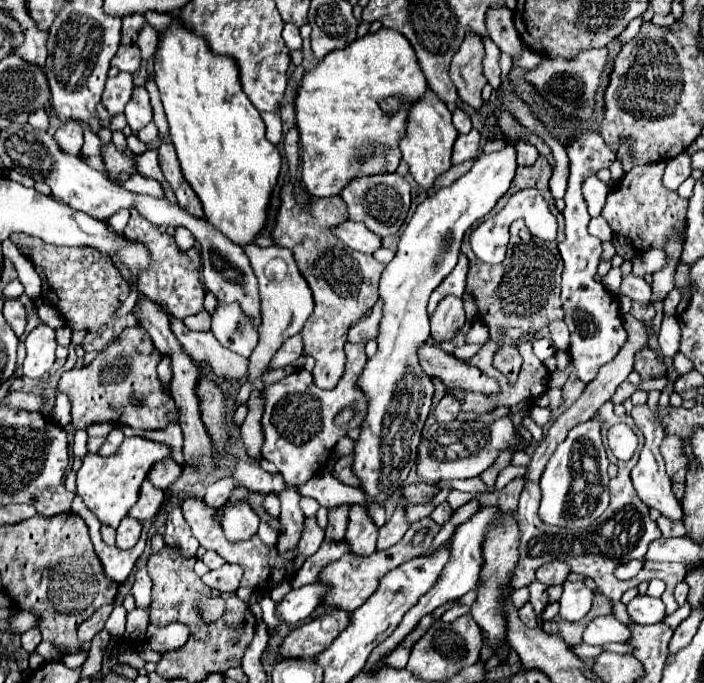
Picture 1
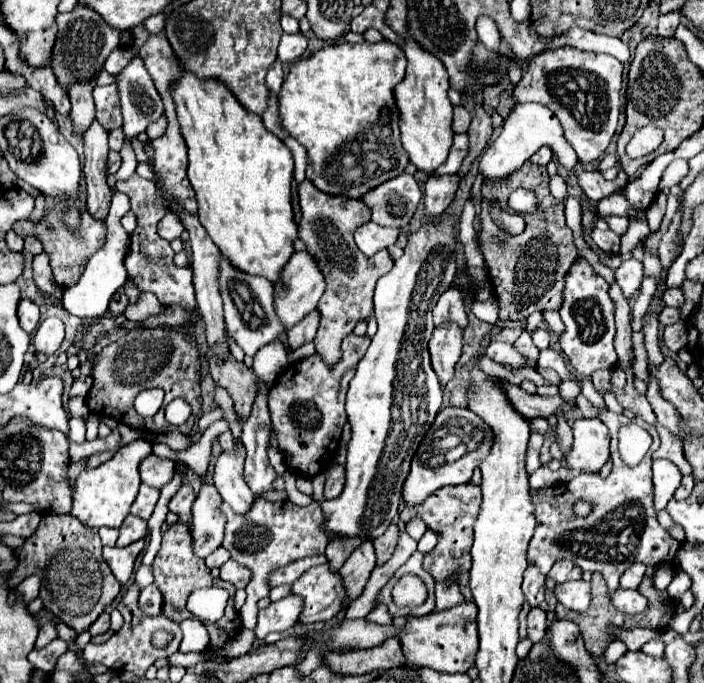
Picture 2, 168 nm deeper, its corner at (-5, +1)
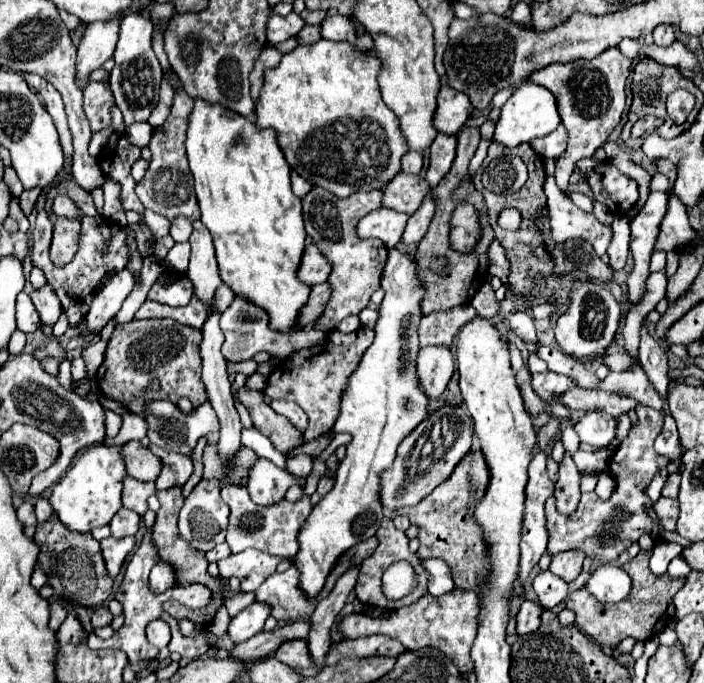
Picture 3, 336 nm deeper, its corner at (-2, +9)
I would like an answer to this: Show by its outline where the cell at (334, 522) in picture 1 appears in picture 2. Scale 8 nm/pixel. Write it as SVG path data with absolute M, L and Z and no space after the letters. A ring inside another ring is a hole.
M331 538L325 550L331 572L337 572L345 564L345 560L351 556L351 552L359 546L361 546L361 540L355 540L355 538Z

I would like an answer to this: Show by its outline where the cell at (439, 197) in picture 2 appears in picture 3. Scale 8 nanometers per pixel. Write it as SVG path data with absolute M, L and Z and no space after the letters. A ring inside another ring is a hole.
M432 190L428 192L428 196L424 196L420 208L408 218L408 224L406 224L406 230L402 234L402 242L406 246L414 244L414 242L420 242L422 236L426 234L428 230L428 224L434 216L434 196L432 196Z

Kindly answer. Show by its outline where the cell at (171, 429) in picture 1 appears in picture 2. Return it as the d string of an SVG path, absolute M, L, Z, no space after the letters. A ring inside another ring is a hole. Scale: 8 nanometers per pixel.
M141 539L125 546L125 548L117 548L117 546L115 548L111 548L111 546L103 548L103 560L109 564L115 578L119 580L119 584L125 584L131 578L135 558L144 550L145 545L145 539Z

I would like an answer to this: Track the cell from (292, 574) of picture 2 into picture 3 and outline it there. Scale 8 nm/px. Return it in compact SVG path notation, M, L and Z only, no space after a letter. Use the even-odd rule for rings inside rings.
M244 550L240 554L232 554L220 560L218 568L222 578L232 578L232 576L240 578L242 592L254 592L272 572L276 572L276 566L284 560L294 560L294 558L272 556L258 550Z

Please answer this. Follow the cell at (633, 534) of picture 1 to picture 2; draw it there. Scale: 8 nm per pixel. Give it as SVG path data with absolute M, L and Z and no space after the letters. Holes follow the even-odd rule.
M647 424L647 430L651 432L653 443L645 457L637 466L627 466L617 450L617 438L611 438L611 462L613 462L613 470L611 474L603 480L601 476L577 476L571 482L565 484L557 484L551 488L541 488L541 490L531 490L531 498L533 498L533 506L535 506L535 516L537 516L537 528L535 528L535 536L529 544L529 562L539 564L539 570L543 574L547 574L551 570L551 566L561 560L561 558L569 558L571 562L575 562L583 572L601 572L609 592L613 592L619 586L619 576L625 572L627 566L631 566L633 562L643 562L647 566L665 566L669 564L675 572L677 568L673 566L679 542L675 538L671 538L671 534L657 522L657 514L653 508L653 482L652 482L652 454L659 446L659 434L655 430L655 426ZM577 500L591 500L591 512L581 518L575 516L573 506Z

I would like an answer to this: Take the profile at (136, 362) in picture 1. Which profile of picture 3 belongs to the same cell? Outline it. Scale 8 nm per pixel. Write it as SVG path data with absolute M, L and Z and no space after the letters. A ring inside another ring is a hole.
M172 318L132 320L118 324L108 340L106 358L96 372L96 382L114 382L114 400L142 418L146 418L146 406L150 400L170 400L172 404L178 404L180 398L188 398L192 406L198 408L206 402L204 384L200 380L200 338L202 334L198 328L182 326ZM154 376L158 376L162 382L160 392L148 390L148 384ZM140 384L144 388L140 388Z

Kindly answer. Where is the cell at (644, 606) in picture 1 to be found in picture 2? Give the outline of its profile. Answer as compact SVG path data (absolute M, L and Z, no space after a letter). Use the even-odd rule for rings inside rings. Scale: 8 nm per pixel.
M617 588L615 592L609 594L609 598L611 598L611 604L625 614L639 614L647 608L647 598L641 596L637 590Z

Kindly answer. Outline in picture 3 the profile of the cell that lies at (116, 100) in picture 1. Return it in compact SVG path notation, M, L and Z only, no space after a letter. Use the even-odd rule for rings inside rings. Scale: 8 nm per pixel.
M90 82L84 90L84 112L90 120L92 132L98 132L112 124L114 96L106 82Z

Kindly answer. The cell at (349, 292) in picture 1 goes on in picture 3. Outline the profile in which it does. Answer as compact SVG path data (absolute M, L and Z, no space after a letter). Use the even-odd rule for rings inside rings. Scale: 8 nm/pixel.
M316 186L302 198L306 232L312 238L312 242L318 246L318 250L332 264L332 272L328 276L332 296L328 300L324 314L314 324L314 330L328 332L336 328L346 316L360 314L368 306L370 296L380 288L380 278L386 266L388 248L384 246L382 240L360 240L356 236L356 222L368 212L380 208L380 200L382 200L380 190L354 192L348 198L338 198L332 192Z

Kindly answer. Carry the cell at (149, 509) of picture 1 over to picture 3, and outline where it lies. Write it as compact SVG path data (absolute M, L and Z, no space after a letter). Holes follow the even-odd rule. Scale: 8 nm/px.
M126 478L124 480L124 490L122 490L122 504L124 508L130 508L134 512L138 512L140 516L144 516L144 512L148 510L146 500L148 496L156 494L156 486L154 482L138 482L134 478Z

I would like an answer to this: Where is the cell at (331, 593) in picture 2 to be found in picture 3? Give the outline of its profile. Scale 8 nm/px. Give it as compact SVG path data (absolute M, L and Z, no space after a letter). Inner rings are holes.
M292 564L286 572L268 576L268 580L256 590L256 600L270 604L276 620L294 622L310 620L320 596L306 598L304 592L300 592L300 570Z

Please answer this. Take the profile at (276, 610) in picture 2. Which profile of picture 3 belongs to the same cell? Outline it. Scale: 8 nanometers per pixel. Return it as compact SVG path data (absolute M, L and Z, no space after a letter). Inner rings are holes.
M254 602L248 608L244 608L228 626L228 636L232 638L234 644L240 644L248 638L252 638L254 634L262 632L266 618L270 616L270 610L266 604Z

